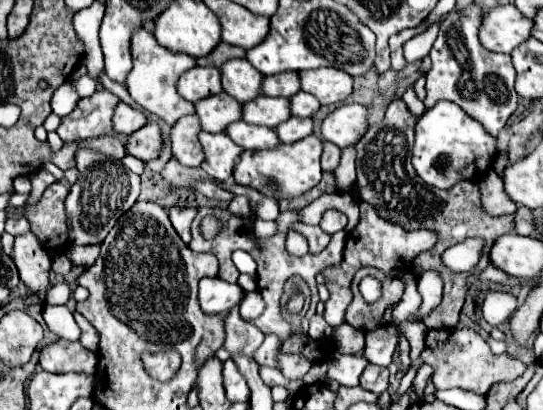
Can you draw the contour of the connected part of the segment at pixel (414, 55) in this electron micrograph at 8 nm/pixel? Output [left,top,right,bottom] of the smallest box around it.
[404,23,440,63]

